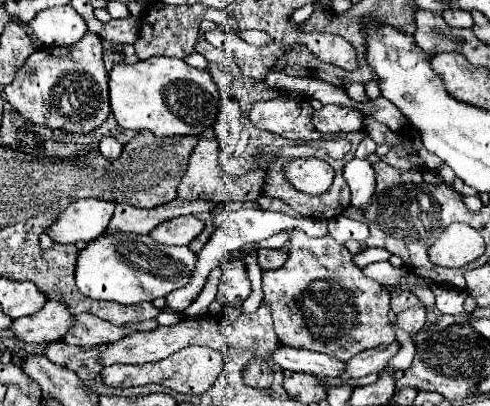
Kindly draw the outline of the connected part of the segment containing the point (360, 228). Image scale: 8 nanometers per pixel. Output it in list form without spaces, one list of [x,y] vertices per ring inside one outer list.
[[[339,215],[329,219],[329,235],[341,243],[345,243],[347,239],[355,239],[363,243],[369,237],[369,227],[365,227],[365,223],[361,221],[353,221]]]

